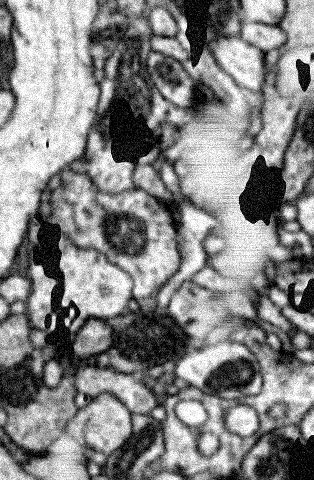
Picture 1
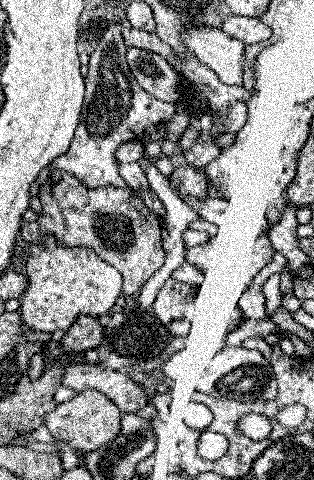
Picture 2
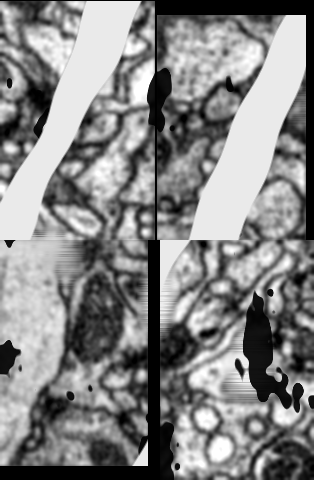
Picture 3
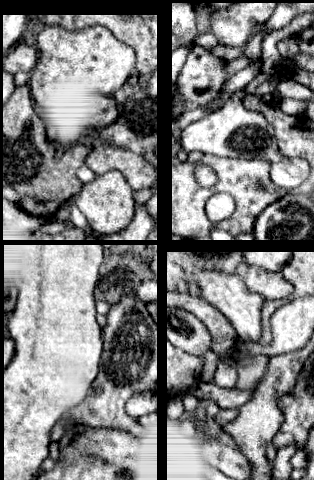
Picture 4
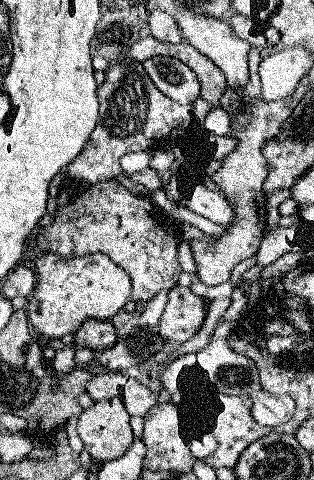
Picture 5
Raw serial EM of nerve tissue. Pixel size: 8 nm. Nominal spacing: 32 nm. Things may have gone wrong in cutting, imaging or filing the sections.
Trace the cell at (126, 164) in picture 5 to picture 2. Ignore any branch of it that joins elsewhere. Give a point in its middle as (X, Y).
(128, 153)

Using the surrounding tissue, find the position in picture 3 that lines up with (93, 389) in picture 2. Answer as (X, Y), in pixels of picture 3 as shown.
(279, 177)

